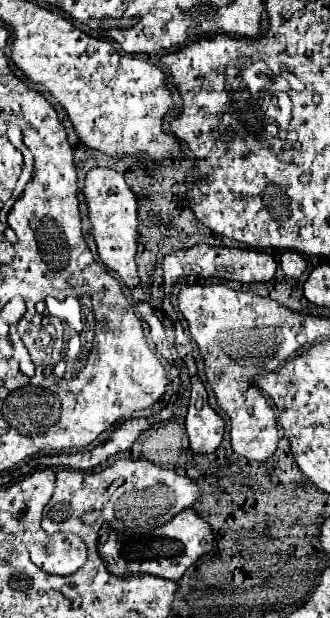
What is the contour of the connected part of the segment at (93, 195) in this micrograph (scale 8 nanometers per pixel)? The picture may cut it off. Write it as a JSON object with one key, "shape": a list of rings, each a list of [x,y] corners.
{"shape":[[[94,168],[86,176],[84,196],[90,210],[90,222],[94,226],[94,240],[98,246],[100,260],[114,272],[120,272],[120,278],[124,284],[128,284],[134,302],[136,302],[138,314],[148,322],[152,340],[158,344],[164,338],[164,326],[156,318],[154,310],[146,304],[146,294],[142,292],[138,270],[136,270],[136,250],[138,250],[138,208],[136,208],[136,194],[130,190],[130,186],[124,182],[124,176],[112,168]]]}

